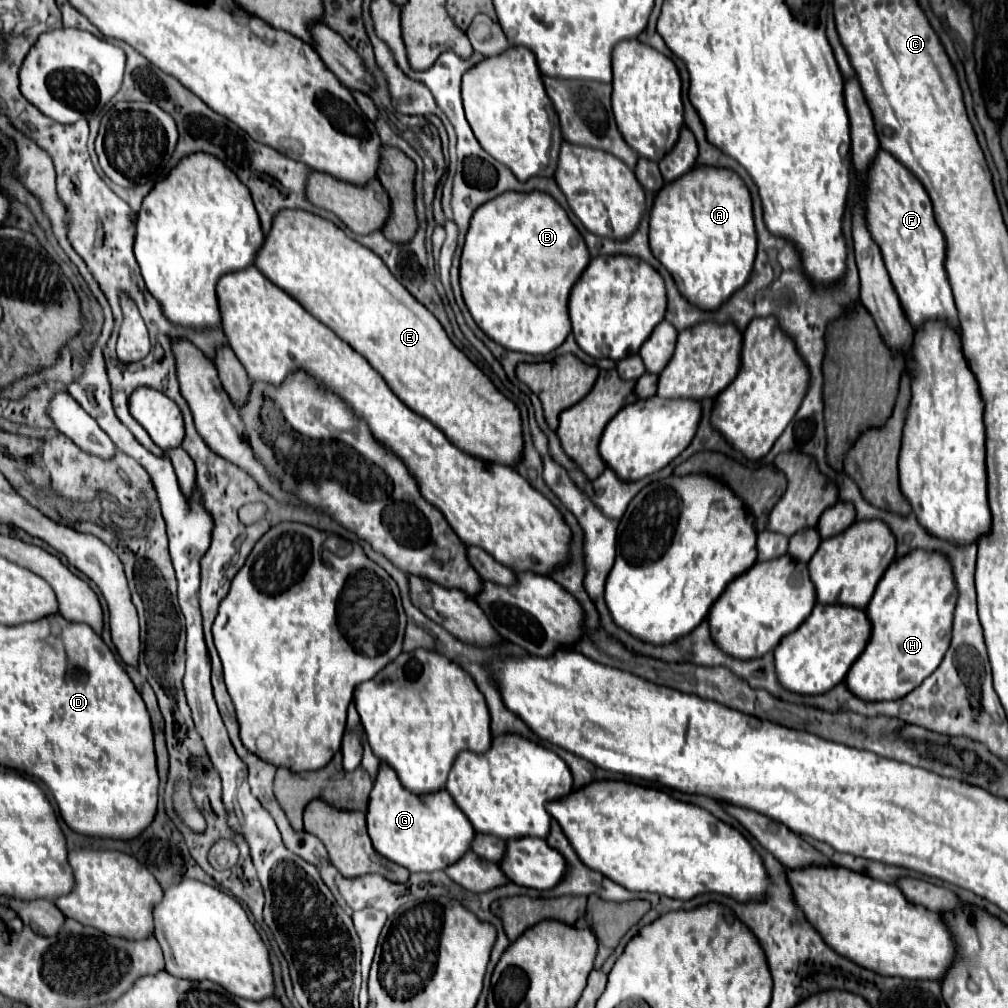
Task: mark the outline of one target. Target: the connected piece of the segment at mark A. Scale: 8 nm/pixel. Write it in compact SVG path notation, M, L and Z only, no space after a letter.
M695 165L689 173L671 183L665 183L657 191L649 219L649 243L653 255L667 267L679 291L683 291L691 303L705 311L717 309L719 303L727 301L739 287L743 287L755 261L757 235L747 185L731 169Z

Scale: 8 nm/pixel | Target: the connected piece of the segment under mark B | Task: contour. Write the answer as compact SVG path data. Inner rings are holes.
M507 191L483 203L483 207L479 207L479 211L475 211L471 219L471 227L467 231L461 255L463 299L475 323L493 341L511 351L545 355L557 349L571 333L567 299L573 283L579 279L587 263L589 251L581 233L569 221L565 209L549 193Z

